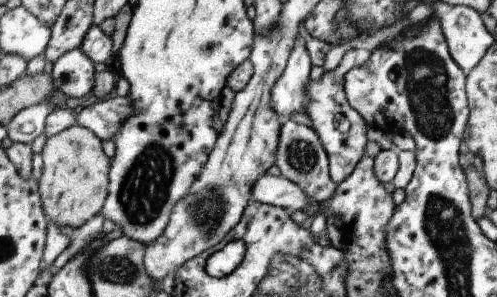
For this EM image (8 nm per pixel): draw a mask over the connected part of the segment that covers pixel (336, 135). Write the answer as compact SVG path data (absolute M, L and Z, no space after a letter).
M364 49L346 51L339 65L333 71L326 71L317 81L308 83L309 106L305 108L308 121L321 137L325 149L329 152L331 175L338 183L344 182L367 155L368 128L366 118L358 112L348 100L345 89L345 76L353 68L360 66L369 58L371 52Z

